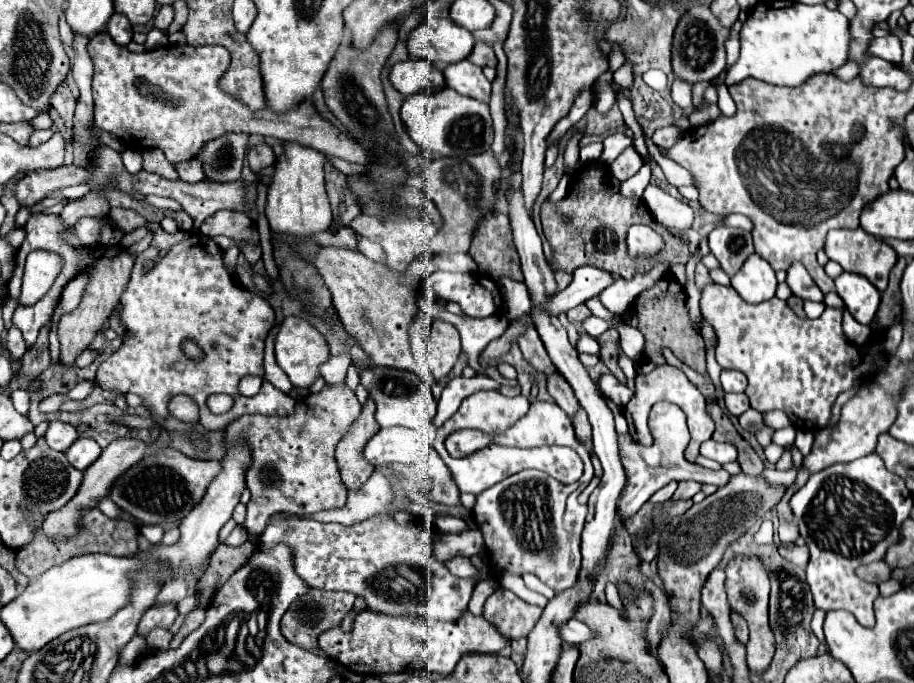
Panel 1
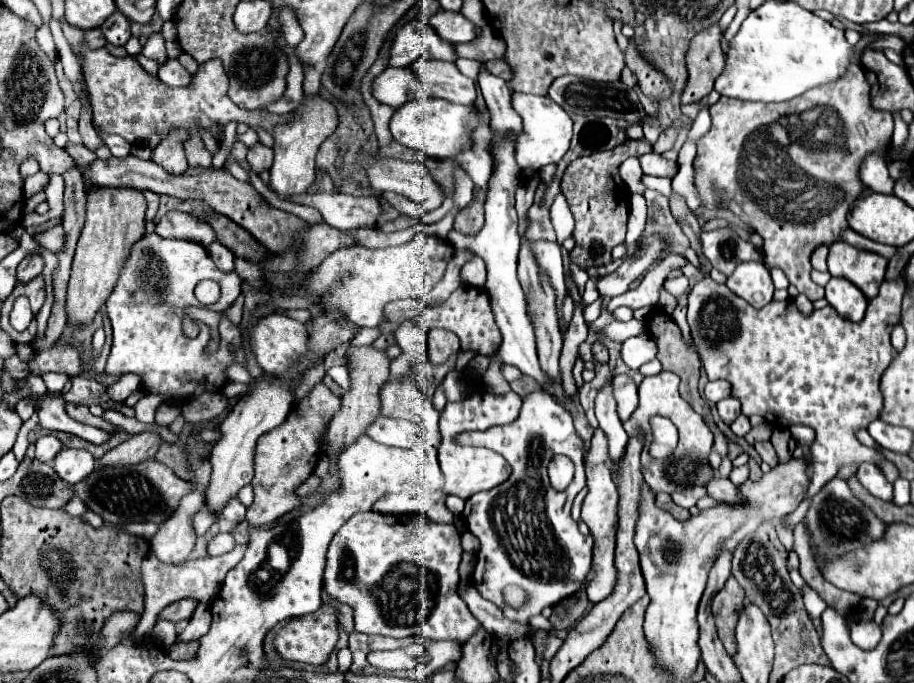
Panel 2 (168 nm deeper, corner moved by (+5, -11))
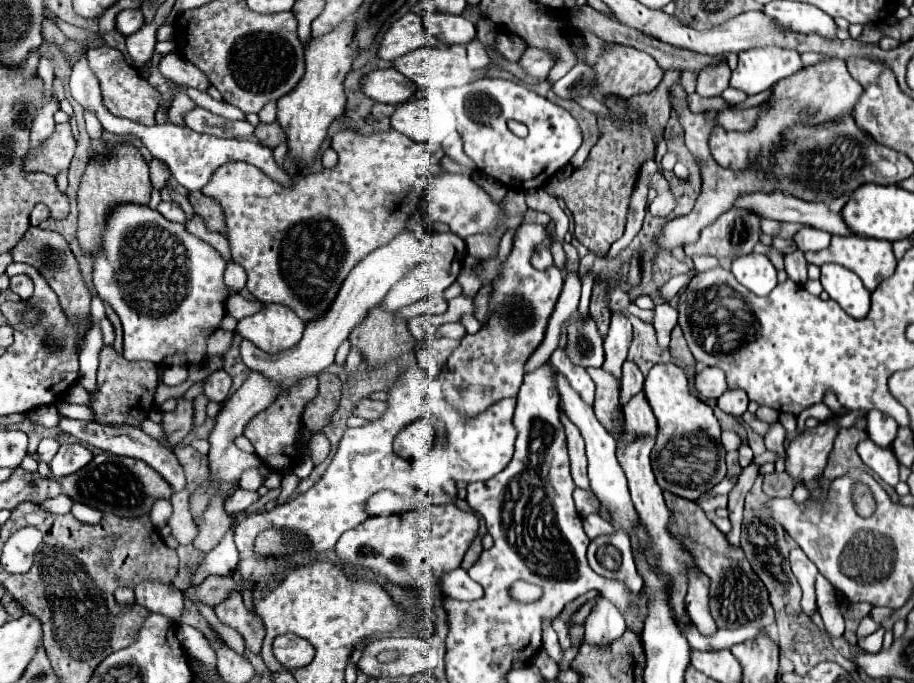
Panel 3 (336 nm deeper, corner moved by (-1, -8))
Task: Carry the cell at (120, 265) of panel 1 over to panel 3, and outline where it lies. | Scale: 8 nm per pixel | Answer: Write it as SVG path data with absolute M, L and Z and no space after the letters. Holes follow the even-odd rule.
M121 144L111 154L107 154L107 162L91 162L87 164L87 170L81 178L79 186L79 230L77 240L85 256L95 258L97 252L101 252L103 232L105 232L105 218L113 212L113 208L121 204L139 204L149 206L151 200L151 182L149 182L149 166L141 158L141 154L129 146Z

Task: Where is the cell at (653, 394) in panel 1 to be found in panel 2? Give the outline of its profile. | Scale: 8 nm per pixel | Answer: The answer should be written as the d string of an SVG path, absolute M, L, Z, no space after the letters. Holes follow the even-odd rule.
M661 371L659 375L645 377L641 381L641 385L639 385L639 407L635 409L631 419L623 423L623 427L625 427L625 431L629 435L635 435L635 429L643 429L645 437L651 437L649 419L653 415L663 415L663 417L671 419L677 425L679 443L677 443L675 453L667 461L649 459L649 443L645 443L643 453L640 456L640 463L641 473L643 473L643 479L647 481L647 485L655 493L663 491L663 493L671 494L675 493L675 491L681 491L681 487L693 487L693 485L709 483L711 477L713 477L713 469L711 469L707 457L709 457L711 447L713 447L713 433L705 425L701 415L697 415L691 409L691 405L685 399L681 399L681 395L679 395L679 377L675 373L671 373L671 371Z

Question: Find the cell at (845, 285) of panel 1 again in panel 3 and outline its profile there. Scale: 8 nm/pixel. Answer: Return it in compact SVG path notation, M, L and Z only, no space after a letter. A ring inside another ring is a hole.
M823 264L821 266L821 284L823 290L853 318L865 318L871 306L871 292L863 286L861 278L855 272L837 266Z

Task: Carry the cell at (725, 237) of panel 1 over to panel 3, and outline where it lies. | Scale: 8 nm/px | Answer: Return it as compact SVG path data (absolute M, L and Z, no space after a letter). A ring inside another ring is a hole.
M729 210L721 218L717 218L713 224L701 230L697 244L684 246L683 249L689 258L693 255L705 255L721 258L723 262L733 262L739 256L751 254L757 242L759 242L759 218L747 210Z

